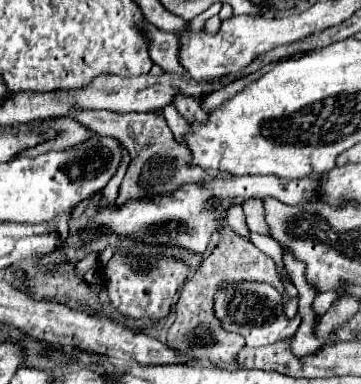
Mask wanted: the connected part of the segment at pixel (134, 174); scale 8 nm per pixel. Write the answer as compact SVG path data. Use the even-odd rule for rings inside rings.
M76 110L74 118L78 118L78 122L84 124L94 134L118 138L130 152L132 166L126 170L126 176L120 184L116 206L124 204L130 198L150 198L150 196L170 194L172 190L180 188L182 184L210 182L208 172L200 170L196 166L188 166L188 158L190 158L188 148L172 136L162 114L156 114L156 112L116 114L116 112L108 112L108 110Z

